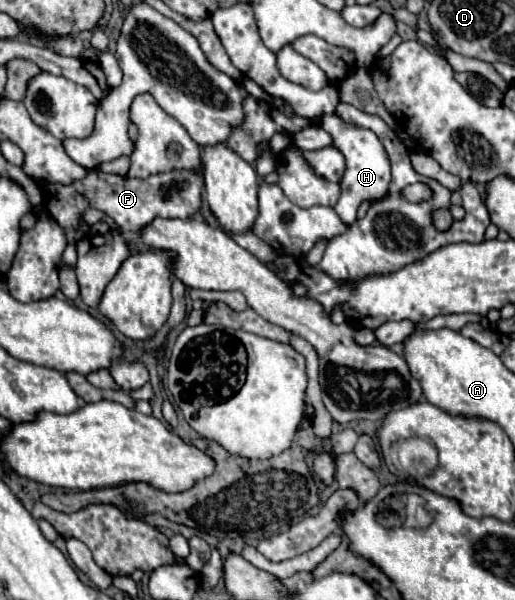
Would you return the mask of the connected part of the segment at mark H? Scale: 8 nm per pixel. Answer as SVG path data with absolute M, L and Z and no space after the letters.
M337 113L323 115L321 127L333 137L333 145L343 153L345 163L347 163L345 175L339 183L341 185L341 197L335 203L333 209L345 225L351 225L357 219L357 207L359 207L361 201L365 201L365 199L375 201L375 199L379 199L387 193L387 187L389 187L389 181L391 181L389 157L385 153L385 147L379 141L379 137L373 131L361 129L357 125L349 125L341 117L337 117Z

